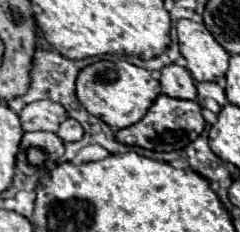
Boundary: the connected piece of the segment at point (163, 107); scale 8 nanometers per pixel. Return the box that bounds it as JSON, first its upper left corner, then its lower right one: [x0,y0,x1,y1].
[116,95,204,151]

